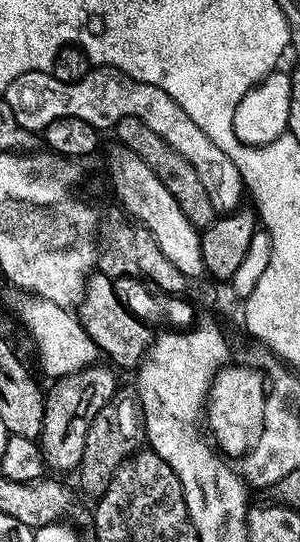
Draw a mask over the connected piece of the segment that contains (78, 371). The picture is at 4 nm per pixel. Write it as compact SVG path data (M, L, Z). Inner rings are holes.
M80 365L59 376L44 397L44 423L40 426L38 442L45 464L56 471L75 472L86 449L88 421L100 404L106 402L118 390L117 372L111 366L88 367Z

